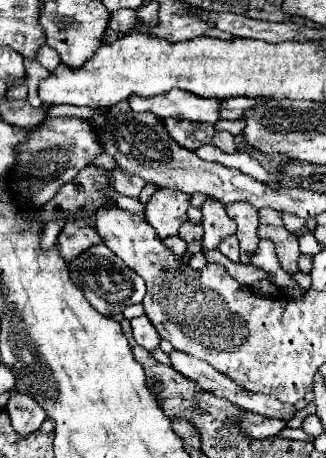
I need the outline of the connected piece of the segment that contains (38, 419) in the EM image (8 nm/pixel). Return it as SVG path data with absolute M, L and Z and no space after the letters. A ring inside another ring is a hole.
M14 392L6 404L6 410L10 414L12 426L16 428L16 432L20 434L30 434L34 430L40 428L40 424L46 420L44 408L28 394L20 394Z

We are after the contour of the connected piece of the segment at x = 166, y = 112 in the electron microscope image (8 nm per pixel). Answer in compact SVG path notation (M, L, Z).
M168 90L168 94L158 94L152 98L144 98L138 94L130 94L128 98L134 112L154 112L160 120L164 118L180 118L180 120L198 120L198 122L218 122L218 100L200 98L196 94L188 94L186 90Z

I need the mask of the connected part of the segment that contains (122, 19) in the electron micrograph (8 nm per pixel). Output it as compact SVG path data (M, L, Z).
M116 10L116 12L110 12L108 28L114 30L114 32L118 32L118 34L130 32L136 24L138 24L136 10Z

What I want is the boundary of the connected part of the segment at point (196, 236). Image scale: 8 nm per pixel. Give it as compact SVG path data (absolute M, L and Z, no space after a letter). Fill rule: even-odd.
M186 222L182 228L180 228L180 238L186 240L186 244L190 242L200 242L202 240L202 226L200 224L192 224L192 222Z

